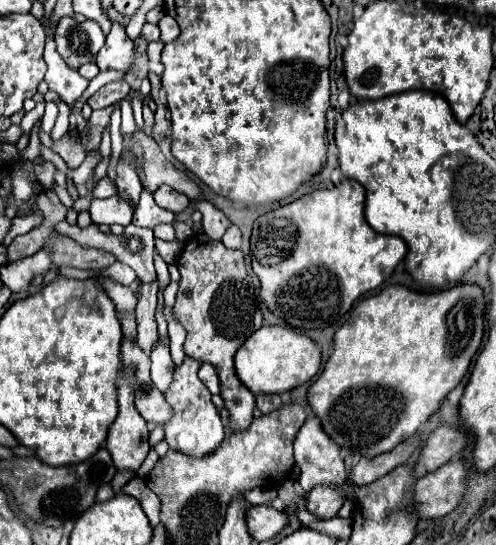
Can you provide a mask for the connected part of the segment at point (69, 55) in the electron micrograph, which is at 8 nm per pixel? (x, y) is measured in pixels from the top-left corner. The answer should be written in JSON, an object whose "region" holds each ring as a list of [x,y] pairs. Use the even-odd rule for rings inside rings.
{"region":[[[71,18],[65,24],[59,24],[55,30],[57,52],[71,68],[91,62],[91,58],[101,50],[103,42],[105,36],[99,24],[79,24],[75,18]]]}

